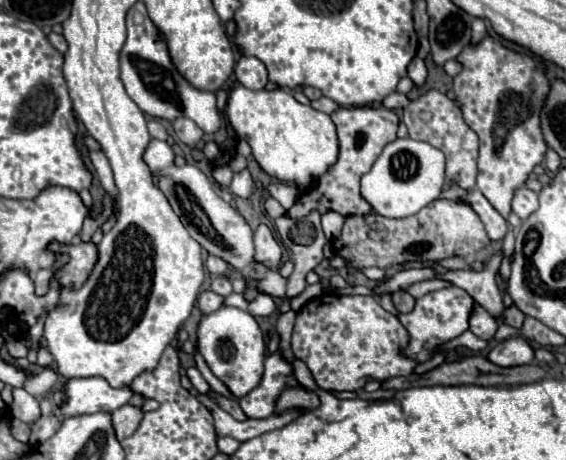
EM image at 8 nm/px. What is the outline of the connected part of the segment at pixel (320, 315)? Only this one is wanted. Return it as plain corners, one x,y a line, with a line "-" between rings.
321,295
321,297
317,297
317,299
311,299
311,301
297,313
297,321
295,321
293,337
291,337
291,347
293,347
295,357
299,357
301,361
307,363
307,367
309,367
311,373
313,373
315,383
317,383
321,389
325,389
325,391
359,391
359,389
361,389
367,381
371,381
371,379
385,381
385,379
391,379
391,377
397,377
397,375
411,375
419,363
417,363
413,357
407,357
407,355
403,353
405,347
407,347
407,343
409,343
409,333
407,333
407,329
401,325
401,321
399,321
395,315
387,313
387,311
379,305
379,301
377,301
375,297
369,297
369,295

